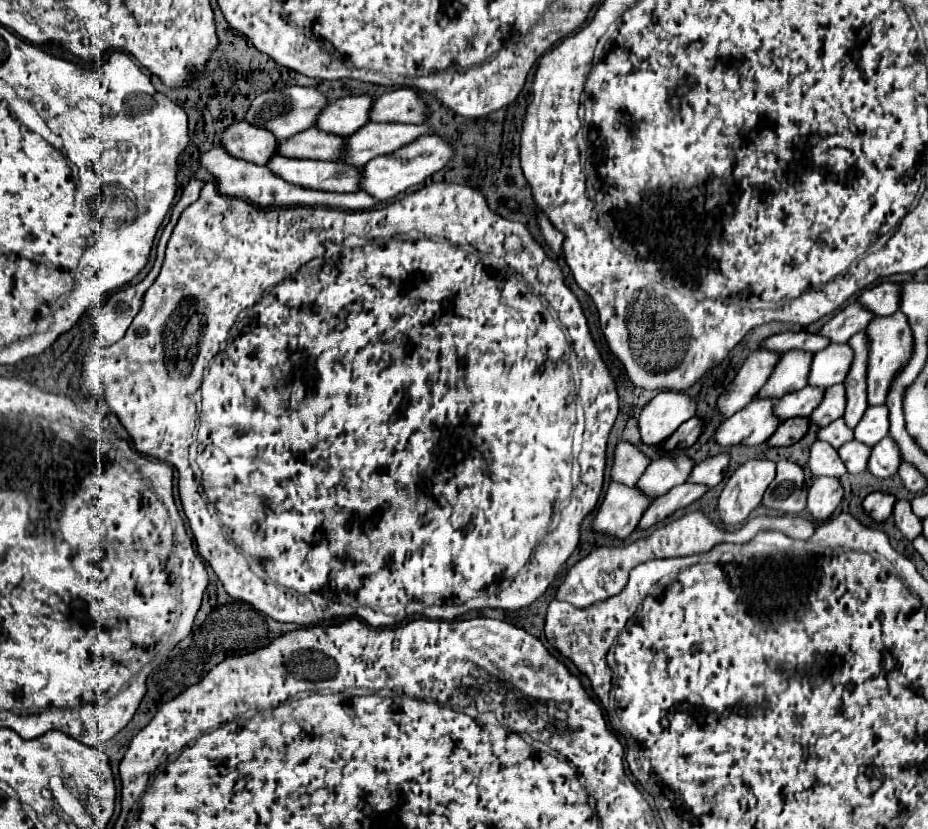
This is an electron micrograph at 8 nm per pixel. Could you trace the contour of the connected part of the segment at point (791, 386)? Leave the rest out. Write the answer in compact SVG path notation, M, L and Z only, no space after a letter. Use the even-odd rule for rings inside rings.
M789 351L777 361L769 379L759 389L757 399L781 399L787 393L799 391L801 387L807 385L809 365L811 365L811 353Z

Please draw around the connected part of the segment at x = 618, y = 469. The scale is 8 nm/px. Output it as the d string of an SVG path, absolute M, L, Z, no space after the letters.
M621 441L617 443L613 453L611 481L633 487L637 479L643 475L643 471L647 469L647 465L649 465L649 459L641 451L637 451L637 447Z

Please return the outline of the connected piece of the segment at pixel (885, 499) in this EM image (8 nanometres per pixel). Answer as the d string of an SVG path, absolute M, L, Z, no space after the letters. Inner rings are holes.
M871 493L863 499L863 511L877 523L885 521L891 513L893 513L893 503L895 503L895 497L893 495L887 495L887 493Z

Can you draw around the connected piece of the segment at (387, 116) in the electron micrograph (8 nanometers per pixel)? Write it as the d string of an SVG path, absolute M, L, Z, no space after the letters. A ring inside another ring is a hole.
M395 89L373 101L369 119L377 123L423 123L425 105L413 89Z

